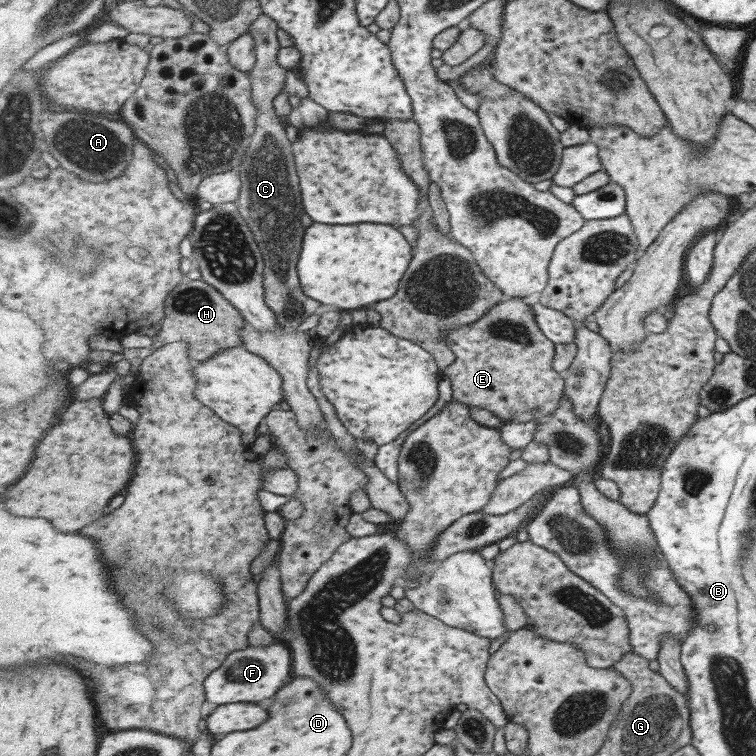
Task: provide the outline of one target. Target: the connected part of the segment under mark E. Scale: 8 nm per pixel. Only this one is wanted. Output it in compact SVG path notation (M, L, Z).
M505 297L479 322L458 327L449 334L447 341L452 352L456 354L456 360L443 374L451 382L453 399L463 401L471 407L489 409L506 423L524 424L531 420L542 420L557 410L564 400L561 399L563 393L566 396L566 381L554 369L556 344L539 328L533 312L533 301L531 298Z

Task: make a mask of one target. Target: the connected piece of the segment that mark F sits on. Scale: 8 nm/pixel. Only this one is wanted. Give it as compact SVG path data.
M277 640L271 646L249 646L233 652L208 676L204 682L206 700L216 704L269 700L292 678L292 651L287 643Z

